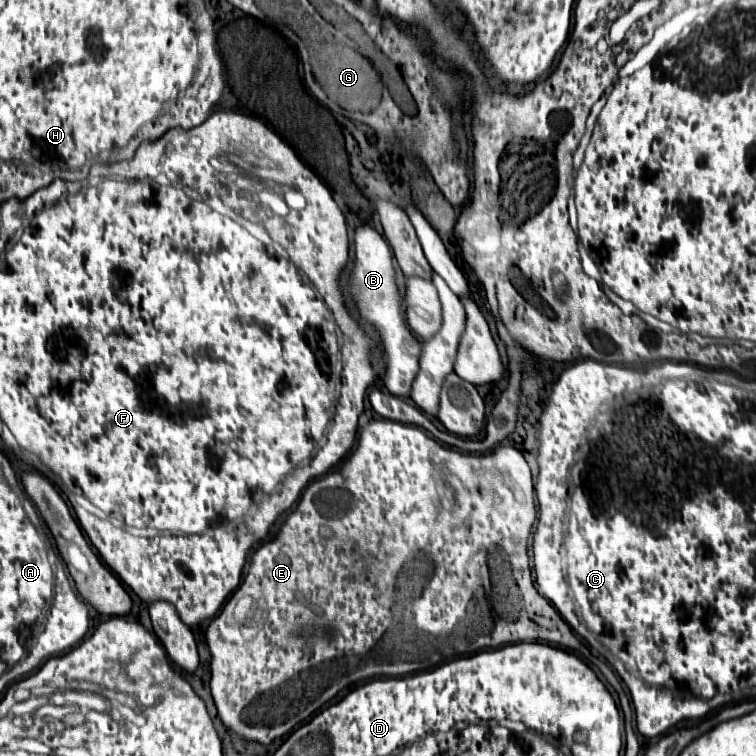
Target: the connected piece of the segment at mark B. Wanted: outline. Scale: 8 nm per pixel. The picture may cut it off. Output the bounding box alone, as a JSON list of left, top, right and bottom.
[351,225,421,397]

